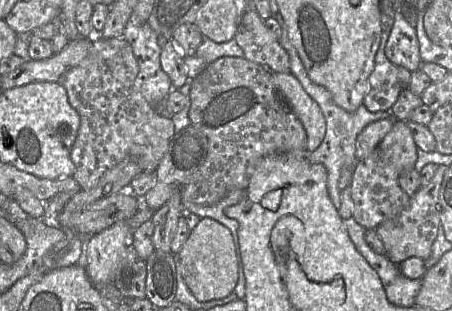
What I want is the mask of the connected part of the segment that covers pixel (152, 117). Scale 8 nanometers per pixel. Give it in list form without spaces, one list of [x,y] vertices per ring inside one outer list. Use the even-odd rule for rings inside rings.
[[[100,37],[93,38],[88,56],[78,66],[67,70],[57,81],[66,89],[70,105],[80,116],[80,126],[70,151],[70,158],[75,165],[73,177],[83,190],[93,188],[108,169],[127,156],[138,160],[141,173],[155,172],[174,135],[172,119],[162,116],[151,108],[137,89],[135,80],[138,70],[131,45],[124,37]]]

